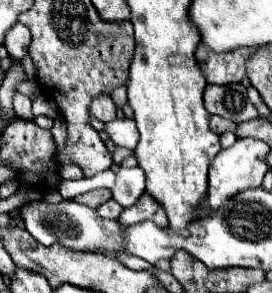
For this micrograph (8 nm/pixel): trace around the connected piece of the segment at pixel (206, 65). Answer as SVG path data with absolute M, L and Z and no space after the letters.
M198 46L196 48L196 62L202 70L208 84L232 84L242 82L246 76L246 58L256 48L240 48L234 52L212 54L212 50Z

